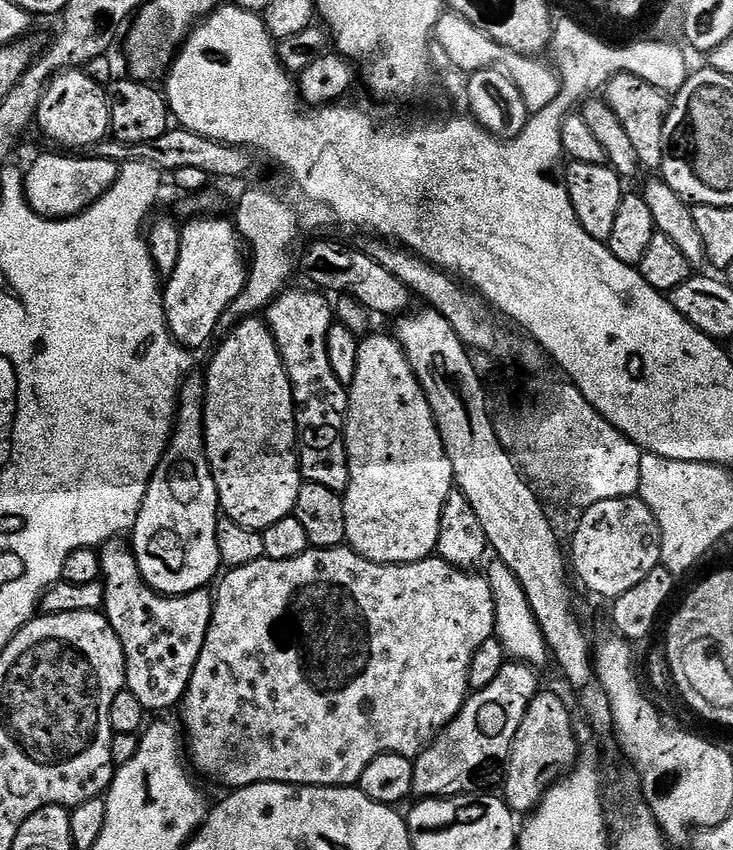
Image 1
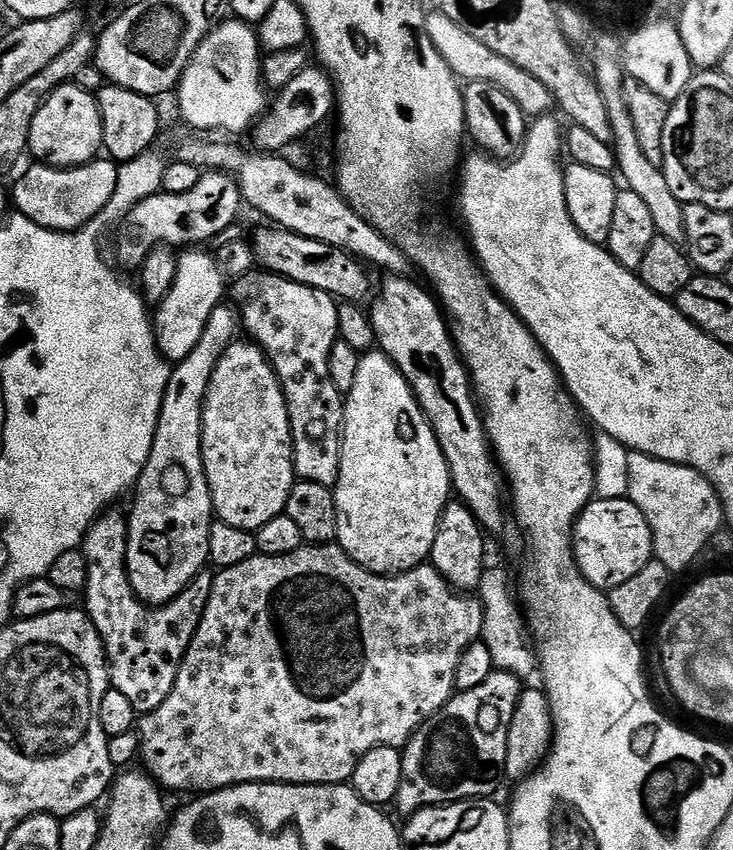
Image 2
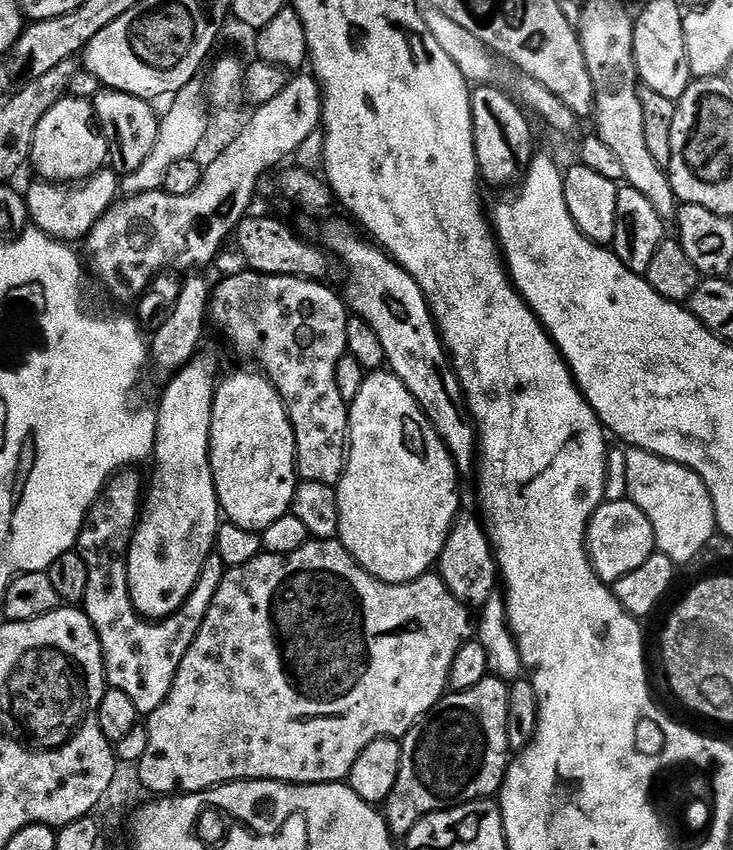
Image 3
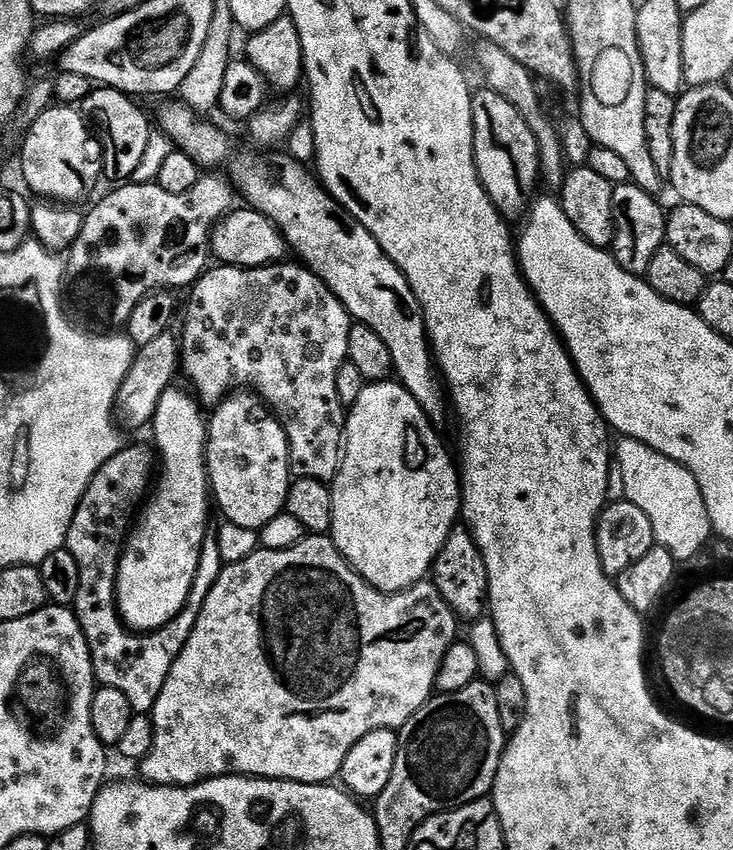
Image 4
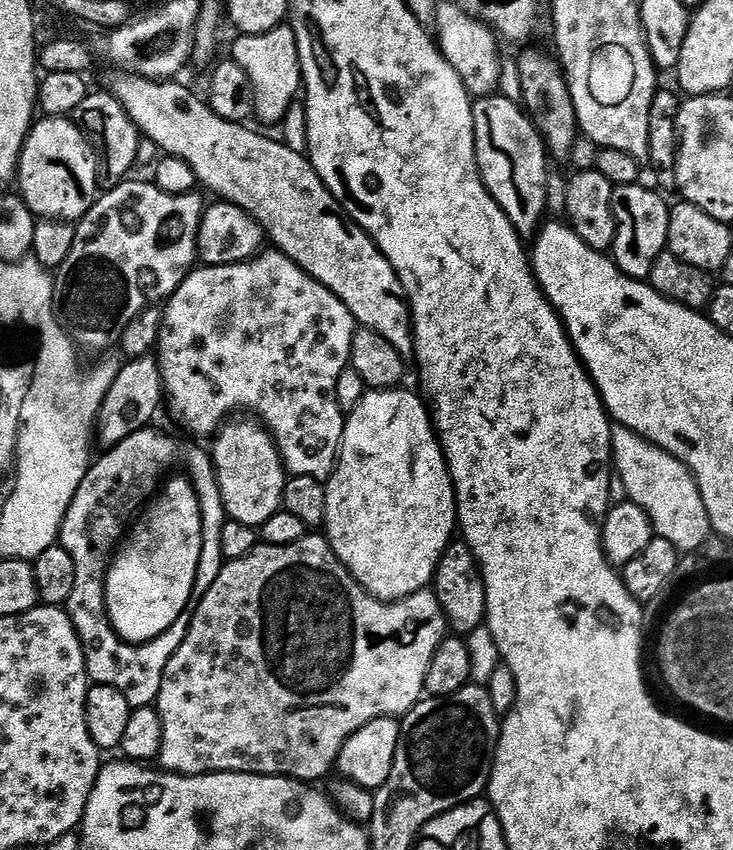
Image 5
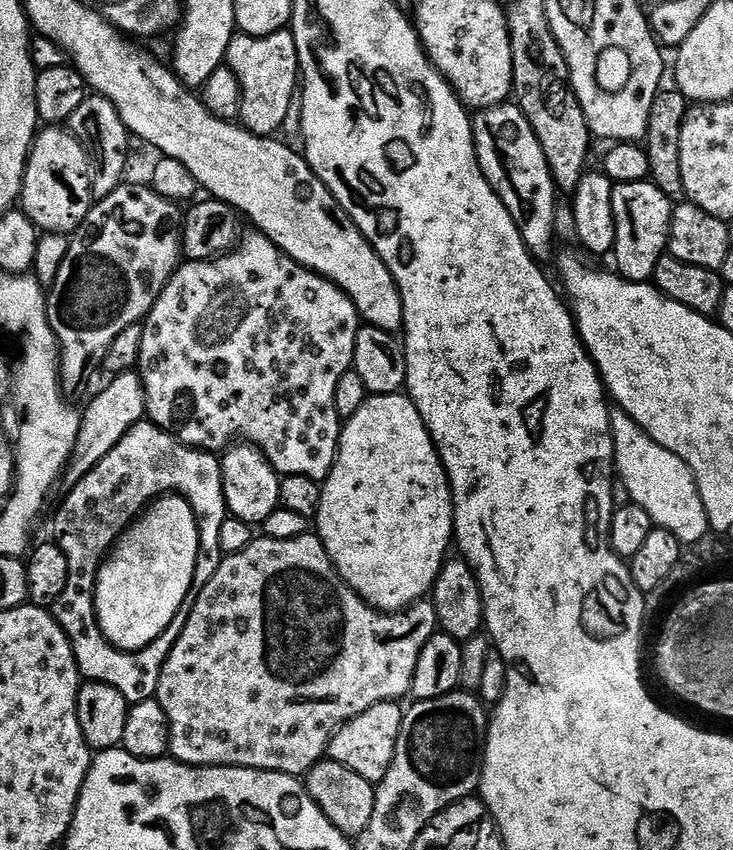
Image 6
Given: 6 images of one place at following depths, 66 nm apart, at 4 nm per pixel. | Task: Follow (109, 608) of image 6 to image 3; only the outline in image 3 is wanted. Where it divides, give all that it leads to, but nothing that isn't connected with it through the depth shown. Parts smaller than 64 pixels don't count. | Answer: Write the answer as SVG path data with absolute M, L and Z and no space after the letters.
M203 352L193 356L185 368L169 379L172 381L165 386L160 396L156 414L156 473L152 476L152 485L149 488L147 485L132 543L126 549L128 589L132 595L132 604L141 616L156 622L165 616L172 616L186 602L202 574L205 562L213 555L216 532L222 523L220 499L214 486L208 453L212 407L218 383L216 371L220 368L220 360L212 352Z

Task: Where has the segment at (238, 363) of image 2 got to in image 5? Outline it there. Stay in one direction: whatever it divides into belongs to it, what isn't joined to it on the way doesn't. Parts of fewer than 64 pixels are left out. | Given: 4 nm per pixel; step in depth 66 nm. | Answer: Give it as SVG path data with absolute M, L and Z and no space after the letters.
M236 418L225 423L215 433L215 440L216 445L210 448L210 455L216 467L218 486L222 490L222 502L228 512L228 519L259 529L266 518L281 511L284 503L286 469L278 446L263 423L252 418Z

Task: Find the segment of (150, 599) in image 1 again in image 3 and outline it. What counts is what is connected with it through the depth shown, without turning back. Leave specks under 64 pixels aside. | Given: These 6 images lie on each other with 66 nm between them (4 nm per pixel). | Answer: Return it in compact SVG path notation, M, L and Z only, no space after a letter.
M120 470L108 481L84 519L78 551L90 574L82 611L90 618L100 639L107 683L122 690L122 694L134 702L137 713L147 714L166 702L166 694L170 694L170 686L174 686L178 666L182 666L186 650L190 650L198 630L202 630L202 622L206 622L206 610L210 610L210 602L214 602L218 586L222 586L226 569L220 556L209 556L194 590L179 610L159 622L146 622L133 606L128 589L126 549L132 543L142 507L142 484L140 488L140 476L136 472L139 471Z

